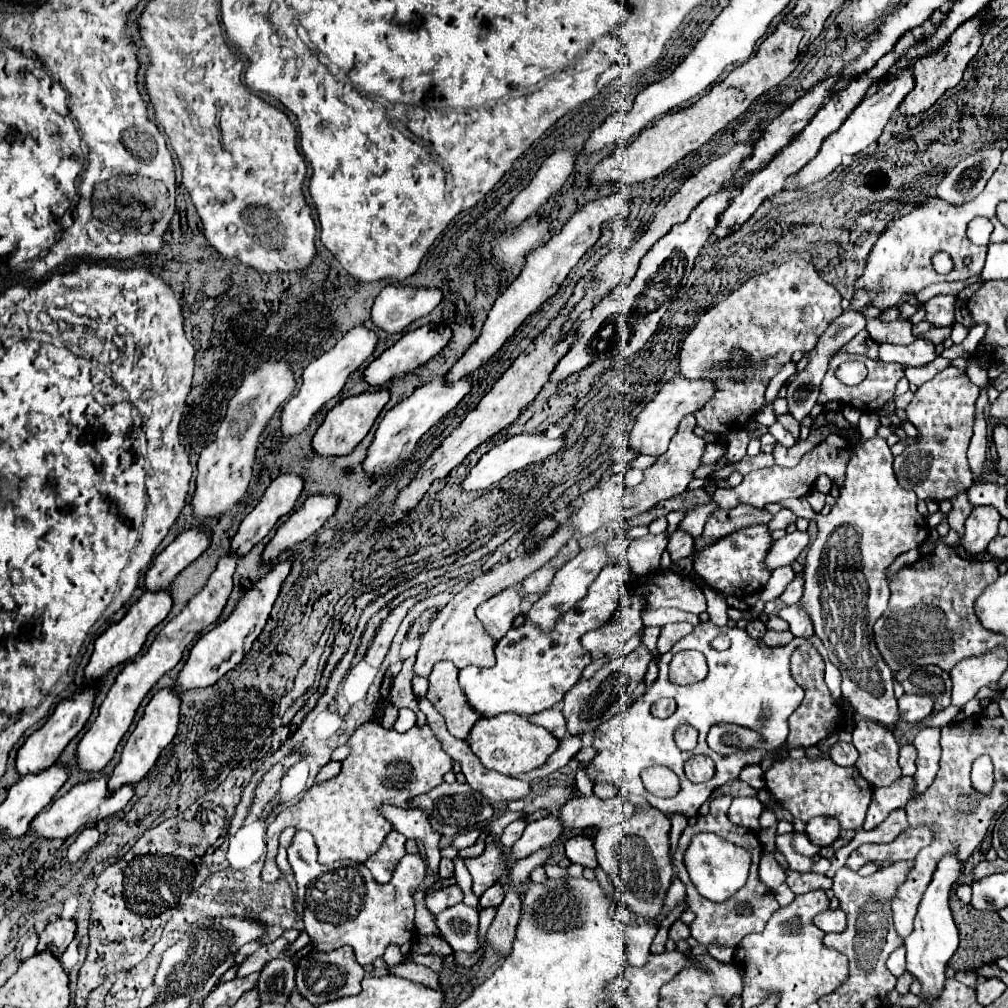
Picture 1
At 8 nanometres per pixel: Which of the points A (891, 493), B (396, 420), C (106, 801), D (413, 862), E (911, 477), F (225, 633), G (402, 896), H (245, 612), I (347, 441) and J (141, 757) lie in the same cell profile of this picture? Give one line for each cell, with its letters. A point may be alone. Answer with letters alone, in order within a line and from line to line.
A
B
C
D G
E
F H
I
J

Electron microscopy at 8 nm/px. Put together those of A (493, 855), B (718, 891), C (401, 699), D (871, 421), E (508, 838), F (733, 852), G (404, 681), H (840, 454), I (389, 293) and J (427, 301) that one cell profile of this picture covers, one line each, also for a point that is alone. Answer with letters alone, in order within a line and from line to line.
A
B F
C G
D
E
H
I J

